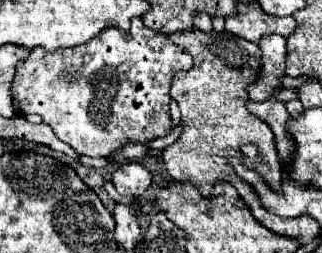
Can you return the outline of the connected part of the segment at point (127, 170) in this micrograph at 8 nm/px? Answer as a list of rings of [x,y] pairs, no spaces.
[[[129,161],[123,163],[115,173],[113,173],[113,185],[117,189],[119,195],[135,195],[141,197],[147,187],[151,185],[153,175],[147,167],[143,167],[141,163]]]

